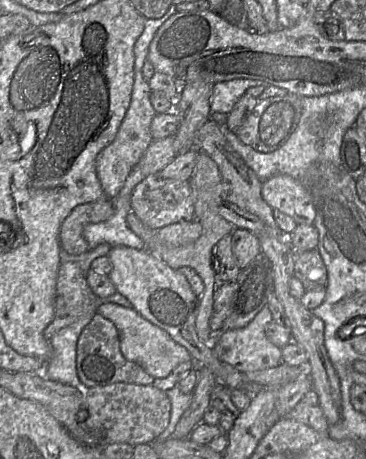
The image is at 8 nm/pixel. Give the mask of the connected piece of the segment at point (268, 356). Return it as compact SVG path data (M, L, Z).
M265 306L244 328L221 331L217 336L215 352L224 362L239 372L253 372L279 366L282 361L281 348L266 337L266 326L272 321L272 313Z

